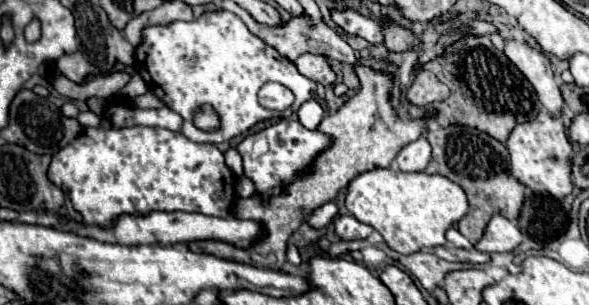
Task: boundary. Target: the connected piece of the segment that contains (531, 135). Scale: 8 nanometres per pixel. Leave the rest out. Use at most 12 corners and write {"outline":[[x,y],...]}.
{"outline":[[546,108],[506,140],[510,174],[536,194],[572,192],[572,144]]}

